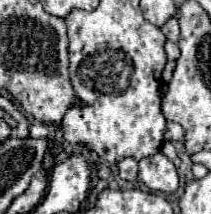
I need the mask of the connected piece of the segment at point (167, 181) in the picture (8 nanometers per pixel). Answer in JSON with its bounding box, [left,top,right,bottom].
[138,151,178,193]

